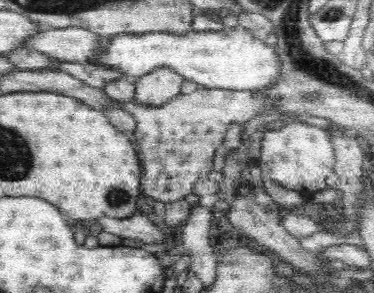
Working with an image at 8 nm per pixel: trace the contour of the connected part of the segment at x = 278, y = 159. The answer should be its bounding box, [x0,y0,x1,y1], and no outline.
[256,121,336,195]

